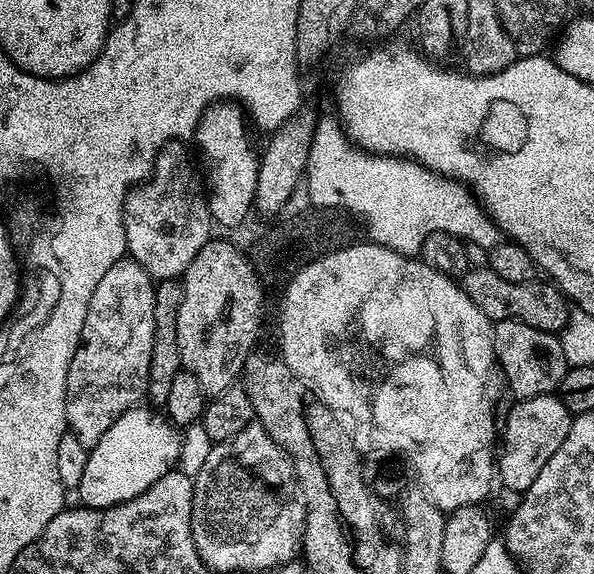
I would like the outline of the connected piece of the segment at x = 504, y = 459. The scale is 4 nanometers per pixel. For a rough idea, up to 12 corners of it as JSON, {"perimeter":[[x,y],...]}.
{"perimeter":[[555,393],[513,401],[499,481],[528,490],[573,417]]}

